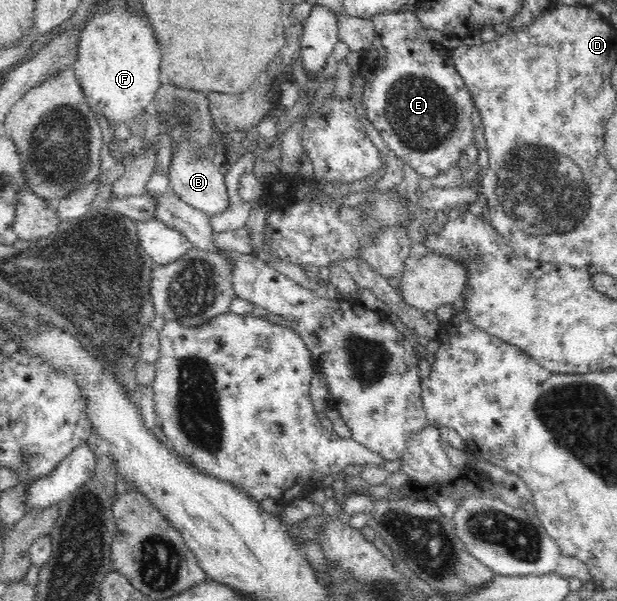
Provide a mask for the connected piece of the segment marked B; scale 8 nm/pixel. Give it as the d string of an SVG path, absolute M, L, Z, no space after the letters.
M178 142L172 147L172 167L168 171L169 187L174 193L180 196L188 205L202 210L209 217L219 215L226 211L228 207L228 193L226 192L226 183L224 182L225 174L222 170L213 165L211 159L198 157L192 142Z

